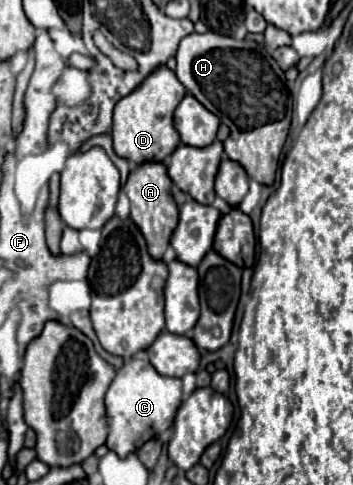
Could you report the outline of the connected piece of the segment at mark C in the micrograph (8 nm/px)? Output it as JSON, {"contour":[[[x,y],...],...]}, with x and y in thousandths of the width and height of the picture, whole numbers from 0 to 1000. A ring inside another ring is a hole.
{"contour":[[[414,740],[357,744],[312,802],[300,810],[300,847],[312,860],[312,893],[306,893],[306,926],[329,930],[340,942],[363,934],[385,934],[425,901],[448,901],[470,885],[482,885],[482,868],[493,868],[493,852],[504,847],[516,823],[516,786],[499,777],[453,773]]]}

